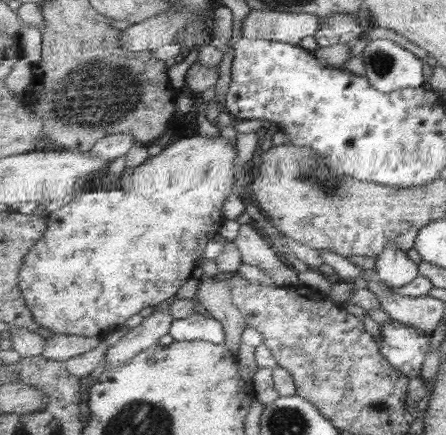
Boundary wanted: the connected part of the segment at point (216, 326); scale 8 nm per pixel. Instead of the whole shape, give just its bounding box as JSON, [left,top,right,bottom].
[171,312,228,345]

